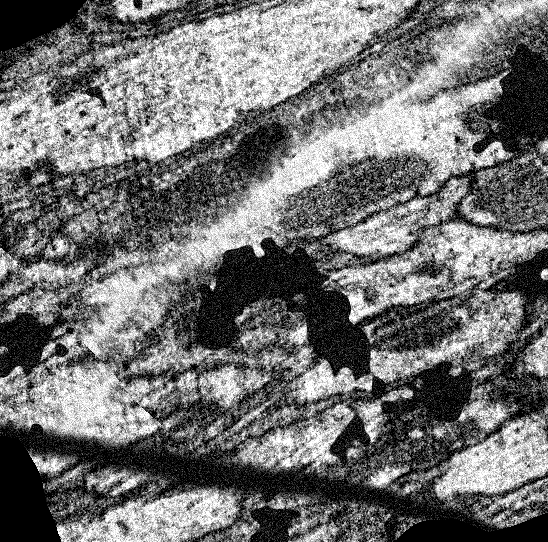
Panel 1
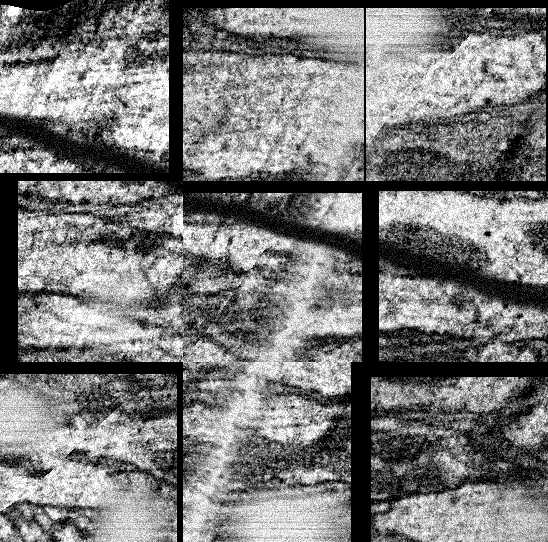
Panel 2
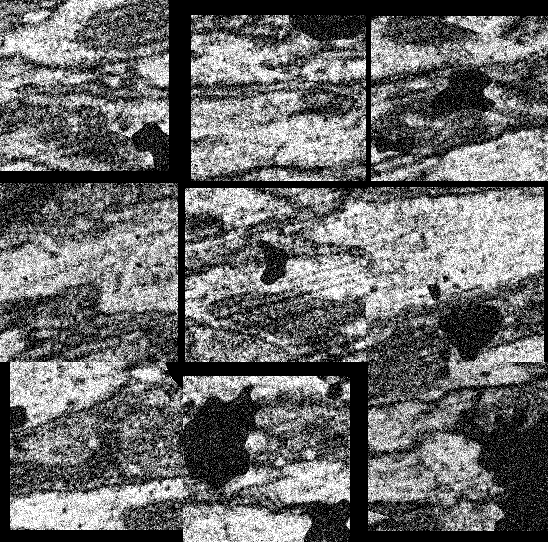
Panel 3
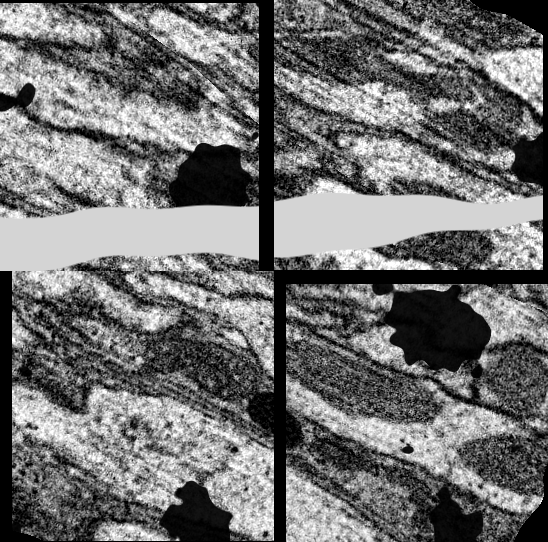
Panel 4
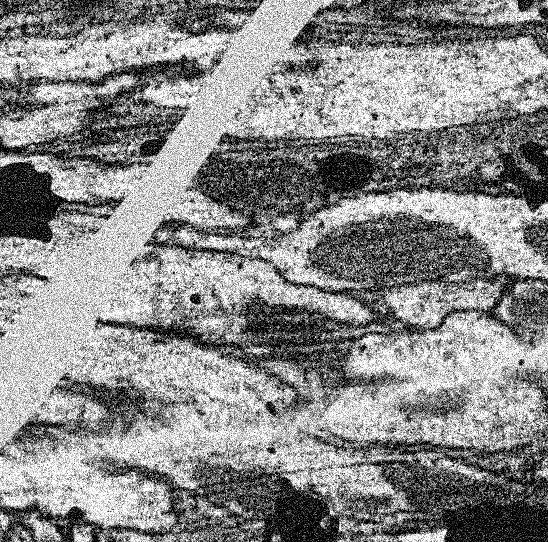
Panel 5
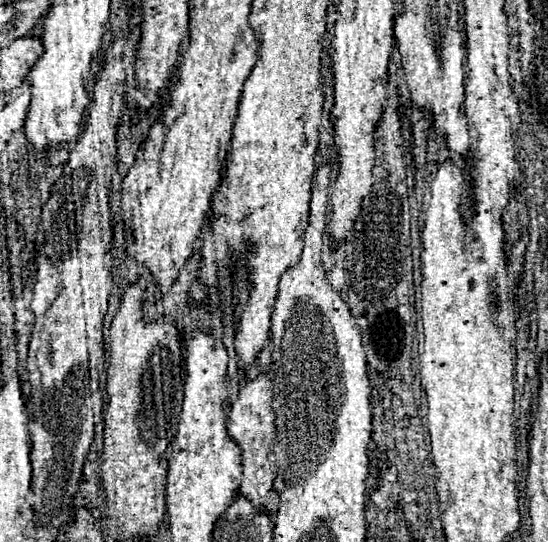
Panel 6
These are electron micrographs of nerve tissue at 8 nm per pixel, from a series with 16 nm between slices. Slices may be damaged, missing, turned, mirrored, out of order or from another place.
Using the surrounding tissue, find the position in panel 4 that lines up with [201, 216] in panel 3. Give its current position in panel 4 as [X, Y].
[177, 107]

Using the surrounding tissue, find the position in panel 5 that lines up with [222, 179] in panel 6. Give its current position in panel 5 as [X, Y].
[187, 335]

